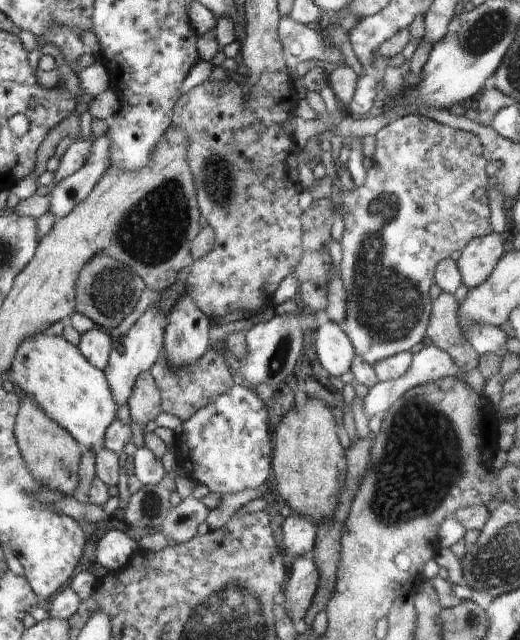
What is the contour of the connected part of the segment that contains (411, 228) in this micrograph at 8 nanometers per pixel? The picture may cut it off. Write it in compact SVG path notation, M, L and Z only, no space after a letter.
M406 114L390 121L375 134L376 146L372 159L372 166L367 170L365 181L362 186L356 186L354 190L345 192L338 184L338 172L333 166L331 151L320 151L320 157L327 176L333 180L333 188L341 198L341 208L345 224L342 236L341 251L343 252L341 269L339 273L344 283L347 294L347 311L344 324L345 333L351 340L356 353L360 354L363 361L369 362L372 366L380 359L395 355L402 351L414 350L419 346L421 340L426 336L427 326L431 315L432 299L428 293L430 285L433 283L435 266L442 259L449 257L452 252L460 252L472 238L480 238L494 232L490 225L490 207L488 206L489 176L486 174L485 166L488 164L483 155L483 148L480 139L471 132L463 131L460 128L452 128L448 125L440 124L437 120L428 118L426 115Z

